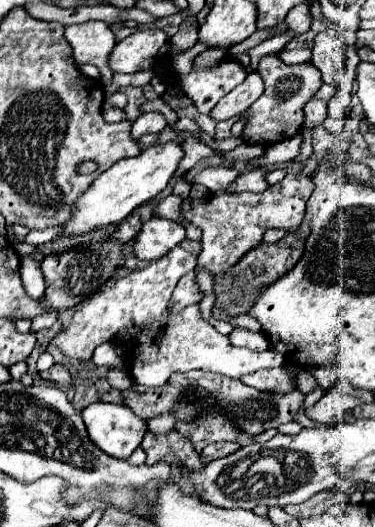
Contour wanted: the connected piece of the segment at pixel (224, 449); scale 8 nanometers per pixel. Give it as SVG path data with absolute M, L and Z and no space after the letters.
M216 442L216 444L208 444L204 450L202 450L202 456L206 460L218 460L218 458L224 458L232 452L236 452L240 448L238 442Z

